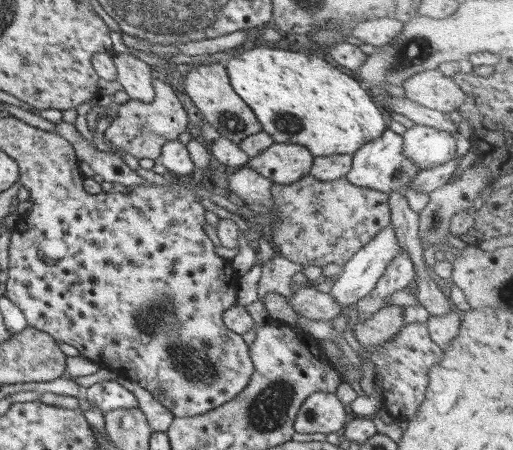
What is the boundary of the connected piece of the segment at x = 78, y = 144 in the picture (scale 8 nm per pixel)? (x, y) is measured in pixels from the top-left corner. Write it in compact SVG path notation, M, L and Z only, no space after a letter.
M61 121L54 125L55 133L63 137L67 143L71 143L77 161L85 161L95 175L101 176L103 185L107 186L111 182L119 183L126 188L135 187L135 185L151 185L147 179L137 176L116 154L102 153L95 146L91 146L76 131L73 124Z

